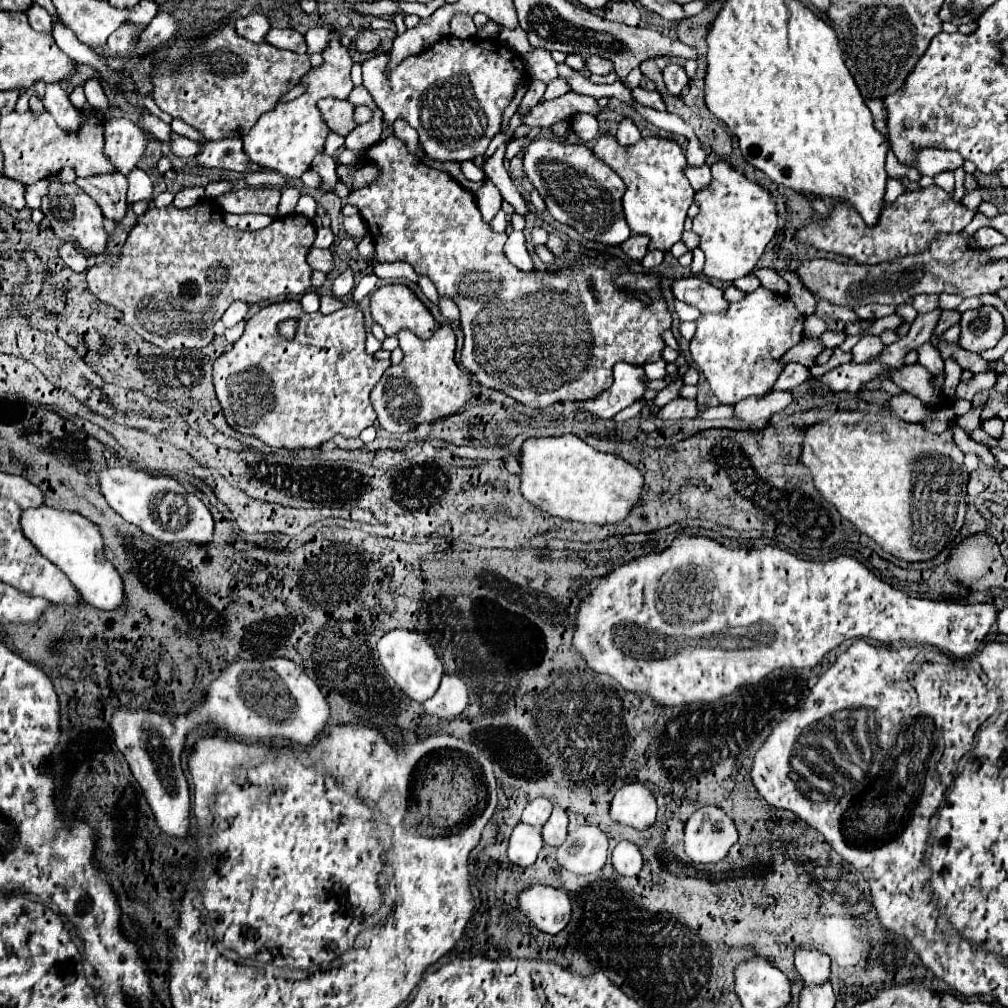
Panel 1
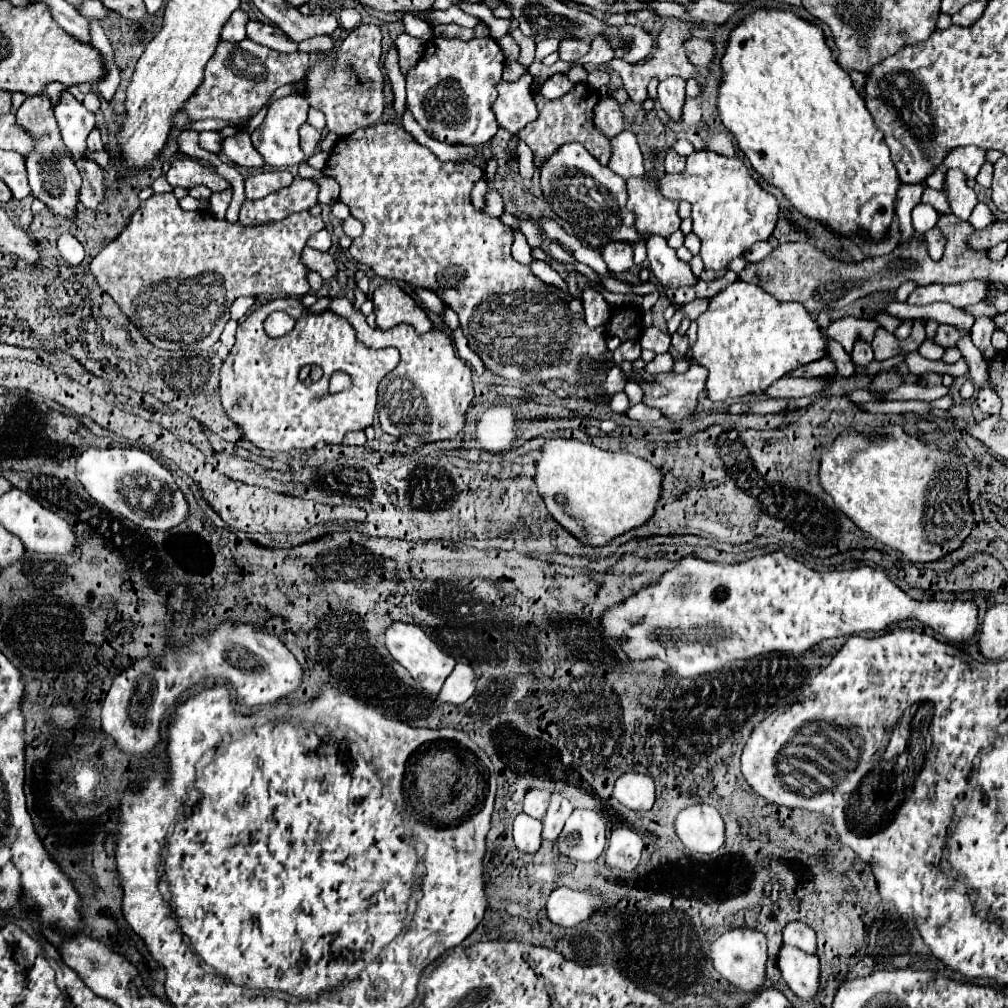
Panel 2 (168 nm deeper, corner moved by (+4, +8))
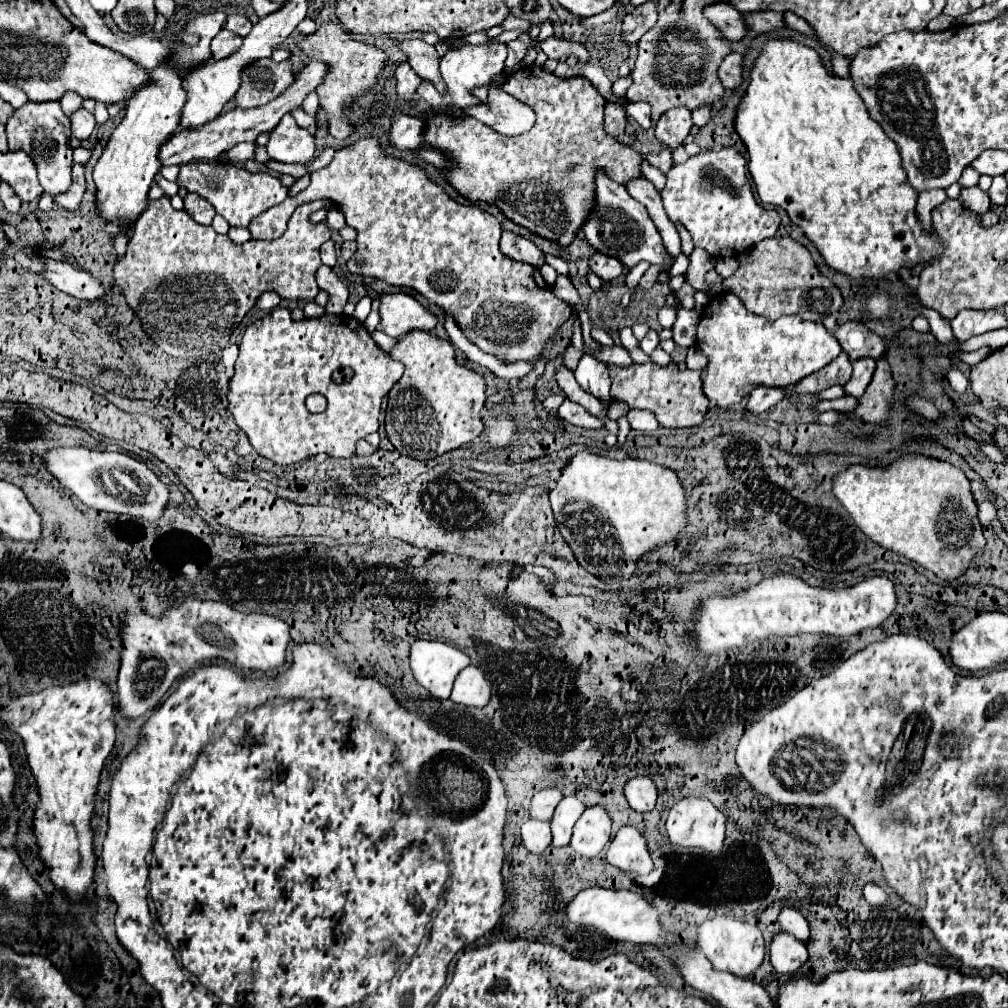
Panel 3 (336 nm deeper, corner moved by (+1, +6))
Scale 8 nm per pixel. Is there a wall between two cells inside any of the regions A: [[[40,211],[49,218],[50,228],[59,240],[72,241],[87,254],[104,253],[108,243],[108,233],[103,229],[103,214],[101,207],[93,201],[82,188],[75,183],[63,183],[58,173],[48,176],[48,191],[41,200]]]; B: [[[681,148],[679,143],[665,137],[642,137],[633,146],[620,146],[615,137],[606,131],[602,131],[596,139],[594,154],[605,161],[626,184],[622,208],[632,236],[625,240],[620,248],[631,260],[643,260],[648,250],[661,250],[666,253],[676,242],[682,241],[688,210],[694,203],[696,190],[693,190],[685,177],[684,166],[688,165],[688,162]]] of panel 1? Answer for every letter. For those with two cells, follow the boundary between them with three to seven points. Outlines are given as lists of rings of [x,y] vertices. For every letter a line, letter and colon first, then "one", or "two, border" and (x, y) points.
A: one
B: two, border (632, 234), (643, 234), (647, 238), (646, 247), (648, 249)

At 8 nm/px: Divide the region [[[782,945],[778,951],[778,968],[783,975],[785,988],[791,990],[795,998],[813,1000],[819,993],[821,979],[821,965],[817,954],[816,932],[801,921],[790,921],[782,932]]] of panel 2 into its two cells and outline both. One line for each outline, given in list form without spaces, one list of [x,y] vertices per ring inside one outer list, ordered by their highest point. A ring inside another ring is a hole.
[[[790,921],[782,932],[782,943],[807,954],[817,954],[816,932],[801,921]]]
[[[782,944],[777,964],[783,975],[785,988],[791,990],[795,998],[808,1001],[817,996],[822,981],[819,957]]]

